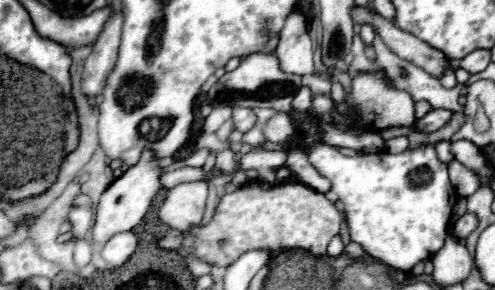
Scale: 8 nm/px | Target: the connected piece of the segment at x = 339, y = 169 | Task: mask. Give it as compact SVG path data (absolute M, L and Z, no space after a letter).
M318 145L308 153L308 161L332 183L338 199L344 203L344 213L350 225L350 239L372 255L374 259L410 273L418 261L432 257L444 245L444 231L448 229L452 205L454 205L454 187L448 179L446 165L438 159L434 145L420 145L416 149L406 149L402 153L358 153L354 157L342 155L332 145Z

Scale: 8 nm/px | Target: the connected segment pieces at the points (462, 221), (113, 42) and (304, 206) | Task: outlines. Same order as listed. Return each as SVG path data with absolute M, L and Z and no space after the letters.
M466 213L454 223L454 235L458 239L466 239L476 229L476 225L478 225L478 219L472 213Z
M114 13L98 41L92 47L90 57L84 63L82 71L82 93L86 97L98 97L106 85L106 79L116 65L116 55L118 55L118 45L120 45L120 29L122 29L122 13Z
M252 181L232 193L224 193L214 217L206 225L196 225L184 231L178 253L192 255L214 267L228 267L242 253L252 249L270 253L282 249L306 249L314 255L326 255L328 241L338 235L340 217L342 215L332 201L300 181L276 183L268 189L264 189L260 181Z

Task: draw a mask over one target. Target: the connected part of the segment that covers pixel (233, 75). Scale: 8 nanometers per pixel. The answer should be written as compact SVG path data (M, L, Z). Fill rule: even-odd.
M252 53L242 59L242 63L230 71L224 73L208 91L210 105L234 105L234 107L274 107L278 111L290 111L288 97L294 97L294 89L300 87L298 75L288 75L280 71L278 57L276 55L264 55L264 53Z

